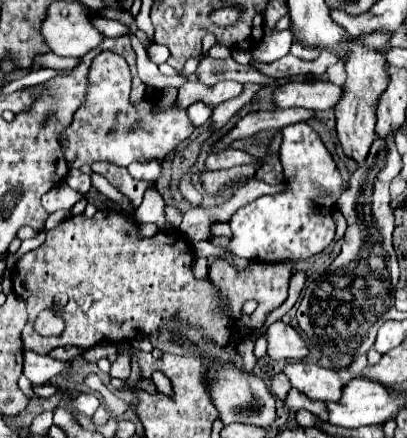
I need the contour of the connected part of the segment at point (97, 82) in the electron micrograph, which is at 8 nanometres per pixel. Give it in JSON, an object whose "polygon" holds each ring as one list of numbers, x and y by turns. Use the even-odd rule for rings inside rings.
{"polygon":[[102,51,96,55,88,73,86,101,74,113,70,127,62,133,69,166,78,168,85,164,91,165,94,161,112,161,126,167,132,161,146,161,152,157,164,159,166,153,190,137,194,125,188,121,186,111,178,111,174,105,160,111,160,115,152,115,152,109,154,103,146,99,136,107,130,103,130,69,124,57,112,51],[130,127,138,129,130,131]]}

